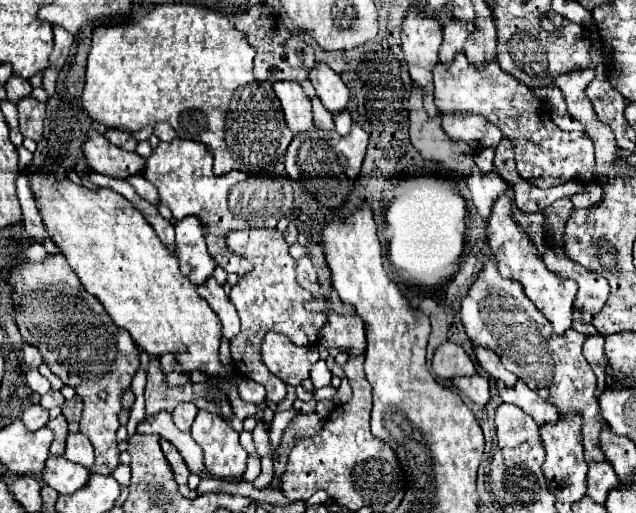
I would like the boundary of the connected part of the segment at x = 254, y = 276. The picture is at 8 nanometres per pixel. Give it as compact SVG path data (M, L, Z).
M244 229L232 231L226 237L228 249L246 257L254 269L248 275L242 275L238 283L230 291L230 301L236 307L242 329L230 341L230 351L234 359L234 367L244 377L266 387L266 397L274 403L280 403L286 397L286 385L278 377L274 377L268 367L264 367L260 359L260 345L268 331L276 331L286 335L294 345L316 345L318 331L326 323L324 313L310 313L304 309L304 303L310 301L310 293L302 289L296 281L296 261L288 253L288 243L284 241L278 229Z

